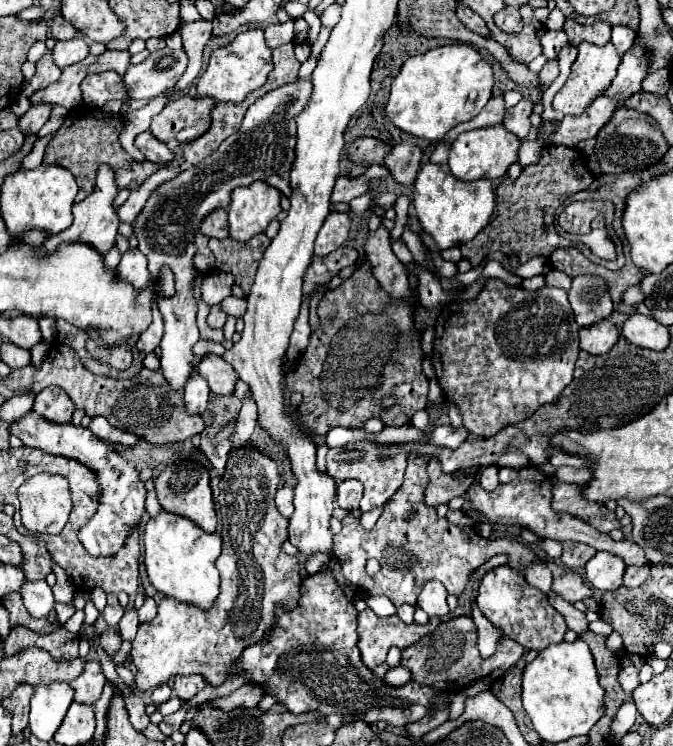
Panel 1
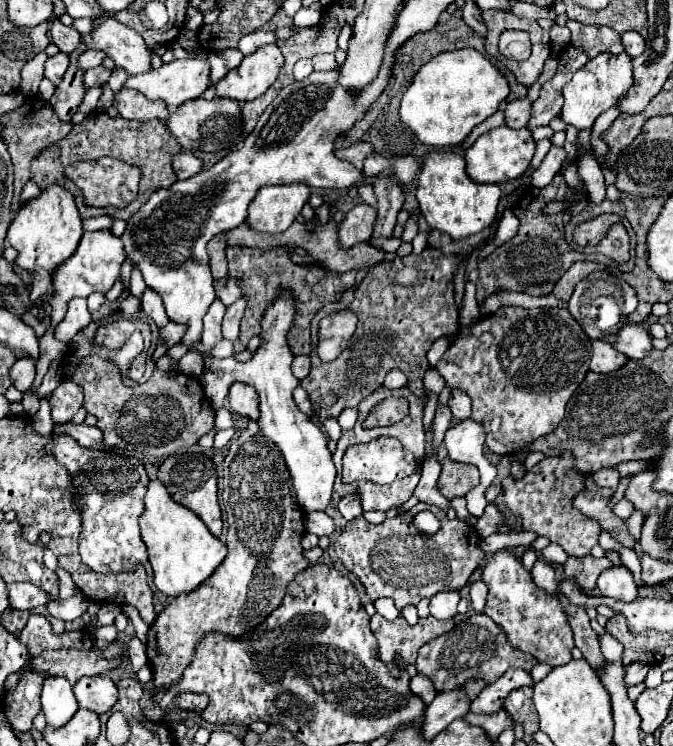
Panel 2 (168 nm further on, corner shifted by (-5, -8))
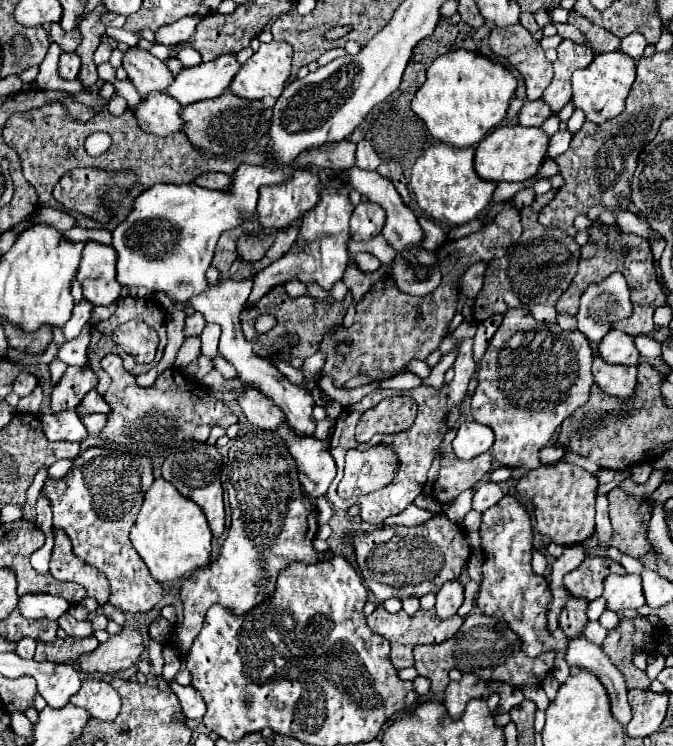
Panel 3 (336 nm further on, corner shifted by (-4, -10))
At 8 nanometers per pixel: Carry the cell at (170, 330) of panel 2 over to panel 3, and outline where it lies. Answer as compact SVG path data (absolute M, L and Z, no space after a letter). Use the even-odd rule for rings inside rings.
M192 313L186 317L186 323L184 323L184 335L186 337L194 337L194 335L200 335L202 329L204 329L206 321L200 313Z

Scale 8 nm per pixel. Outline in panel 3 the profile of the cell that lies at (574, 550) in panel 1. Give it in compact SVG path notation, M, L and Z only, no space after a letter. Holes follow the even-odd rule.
M586 557L574 571L564 575L564 587L574 597L594 601L602 595L602 581L610 573L626 573L622 565L606 557Z

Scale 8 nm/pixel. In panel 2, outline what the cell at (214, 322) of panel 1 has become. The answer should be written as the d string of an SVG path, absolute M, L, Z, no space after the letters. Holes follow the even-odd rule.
M245 295L227 307L227 313L223 317L223 337L225 339L229 339L229 341L239 339L239 323L241 323L241 317L245 313L245 307L247 307Z

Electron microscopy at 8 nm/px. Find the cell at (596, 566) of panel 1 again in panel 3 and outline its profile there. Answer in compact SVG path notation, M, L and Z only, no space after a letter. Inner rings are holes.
M608 575L602 597L612 611L638 609L644 605L640 575Z

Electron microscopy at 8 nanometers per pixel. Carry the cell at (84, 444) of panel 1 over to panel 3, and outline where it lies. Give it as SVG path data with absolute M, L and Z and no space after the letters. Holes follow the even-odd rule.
M92 447L92 449L86 449L84 453L80 453L74 459L72 469L66 473L64 479L60 479L60 481L46 481L46 485L44 485L44 493L52 501L54 527L66 531L66 535L72 541L76 557L80 557L84 563L96 567L98 571L102 571L108 577L110 593L112 593L110 603L114 607L122 609L122 611L128 611L128 613L148 611L162 599L160 583L156 583L150 577L148 567L138 557L138 553L132 547L130 537L128 537L130 529L132 529L132 525L136 521L136 515L138 515L138 511L142 507L144 493L148 491L152 481L154 481L154 477L152 477L152 463L146 457L134 455L134 453L116 451L116 449Z

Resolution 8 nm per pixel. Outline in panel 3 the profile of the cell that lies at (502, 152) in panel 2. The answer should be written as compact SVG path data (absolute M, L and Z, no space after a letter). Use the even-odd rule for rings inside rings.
M500 125L492 129L474 153L474 169L486 181L526 181L536 175L548 149L548 135L540 127L520 127L520 125Z

